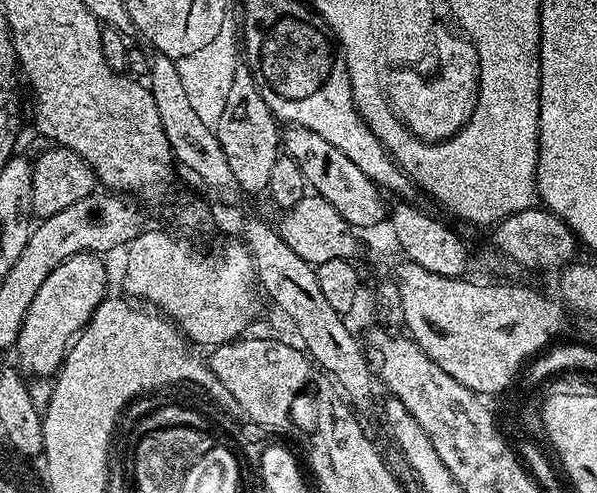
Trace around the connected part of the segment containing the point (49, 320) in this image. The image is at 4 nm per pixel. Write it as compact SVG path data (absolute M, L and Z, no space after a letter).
M81 252L56 266L48 278L44 278L44 286L36 290L36 298L32 298L32 304L28 306L28 312L24 314L24 322L20 326L18 341L16 343L16 353L18 360L30 372L35 372L38 376L46 376L57 373L62 366L62 361L66 359L66 353L70 350L70 345L74 343L79 332L86 327L90 321L90 315L98 309L102 301L107 299L108 289L105 280L104 260L101 255L92 252Z

